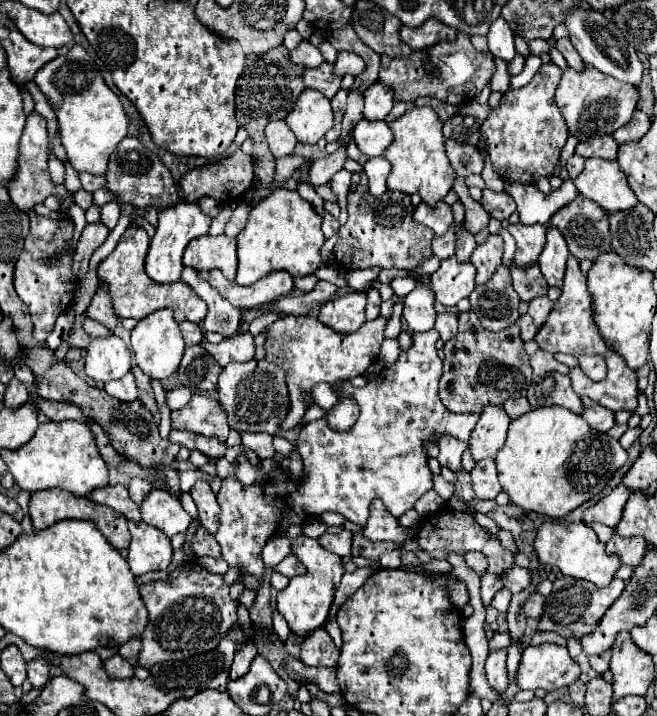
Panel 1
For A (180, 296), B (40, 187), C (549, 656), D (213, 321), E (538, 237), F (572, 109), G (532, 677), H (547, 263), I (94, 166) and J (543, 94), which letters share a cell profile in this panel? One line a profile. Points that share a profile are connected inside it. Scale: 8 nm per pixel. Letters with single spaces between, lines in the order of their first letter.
A
B
C G
D
E
F
H
I
J

